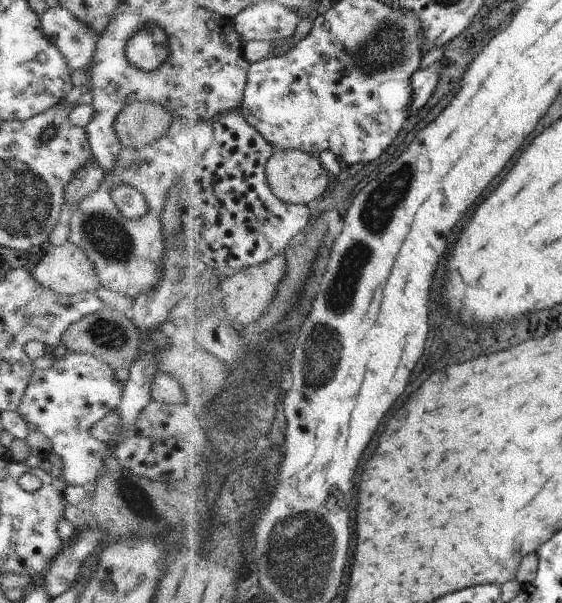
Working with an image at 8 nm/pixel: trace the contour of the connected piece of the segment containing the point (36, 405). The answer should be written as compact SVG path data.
M67 353L49 369L35 370L17 411L27 423L34 423L51 442L52 451L63 461L63 477L68 485L89 487L103 471L108 445L93 439L89 429L119 407L125 382L115 377L107 363L91 354Z

